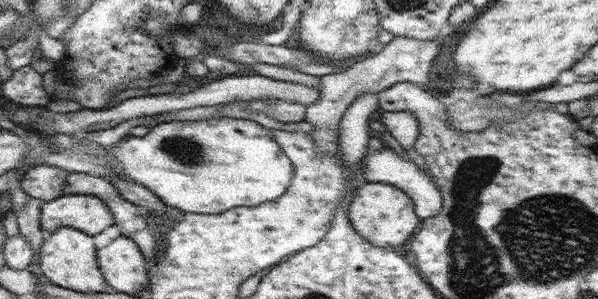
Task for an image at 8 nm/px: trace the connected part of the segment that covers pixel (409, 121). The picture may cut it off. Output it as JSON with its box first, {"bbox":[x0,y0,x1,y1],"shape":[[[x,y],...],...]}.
{"bbox":[376,110,421,149],"shape":[[[379,110],[376,118],[383,123],[403,149],[414,148],[415,141],[421,133],[420,123],[417,121],[415,113]]]}

